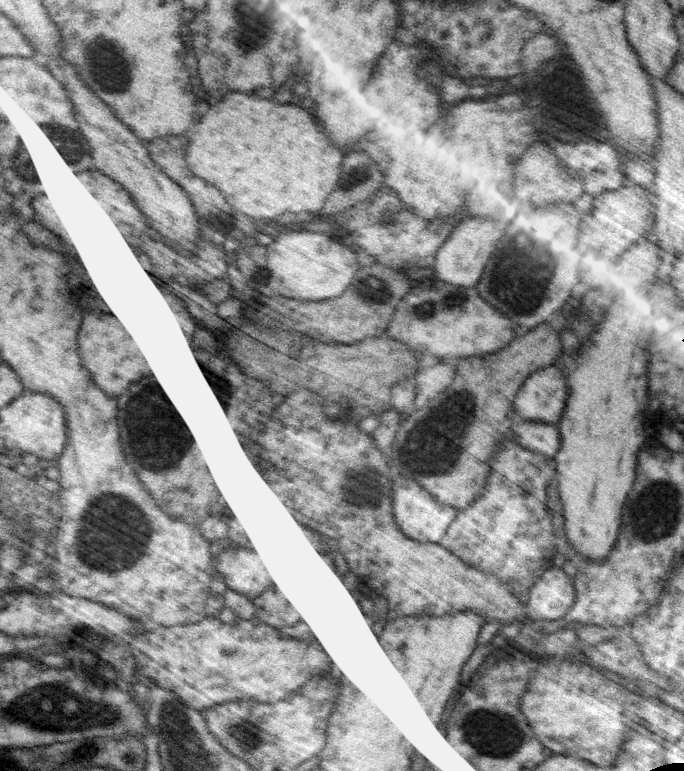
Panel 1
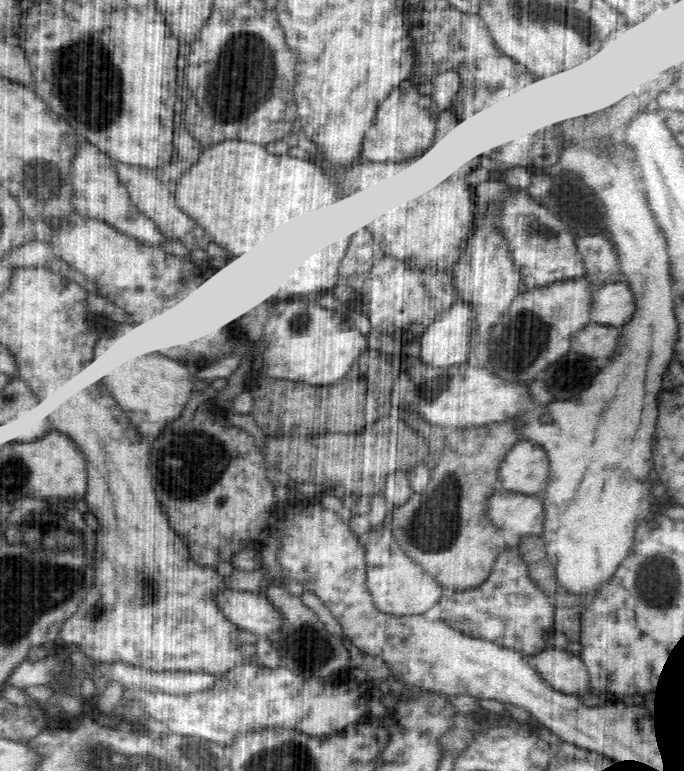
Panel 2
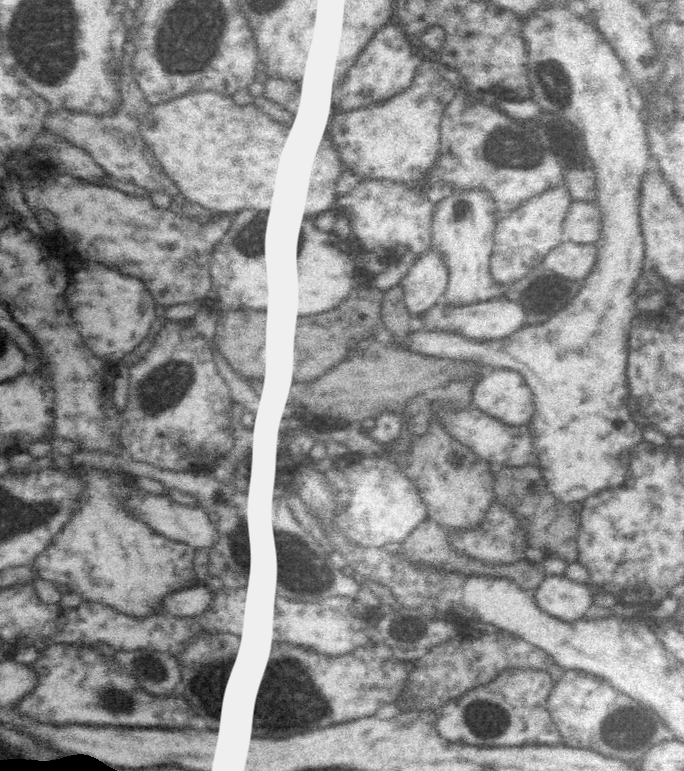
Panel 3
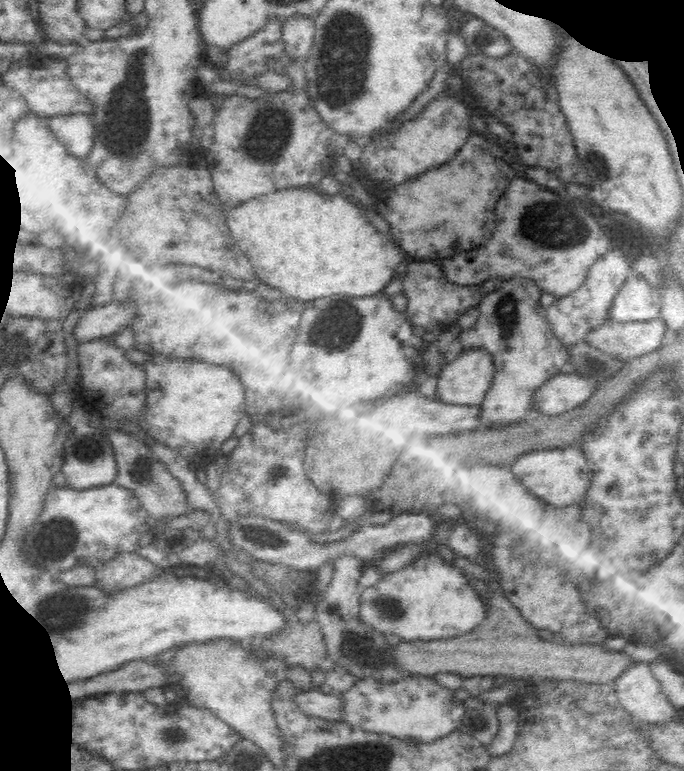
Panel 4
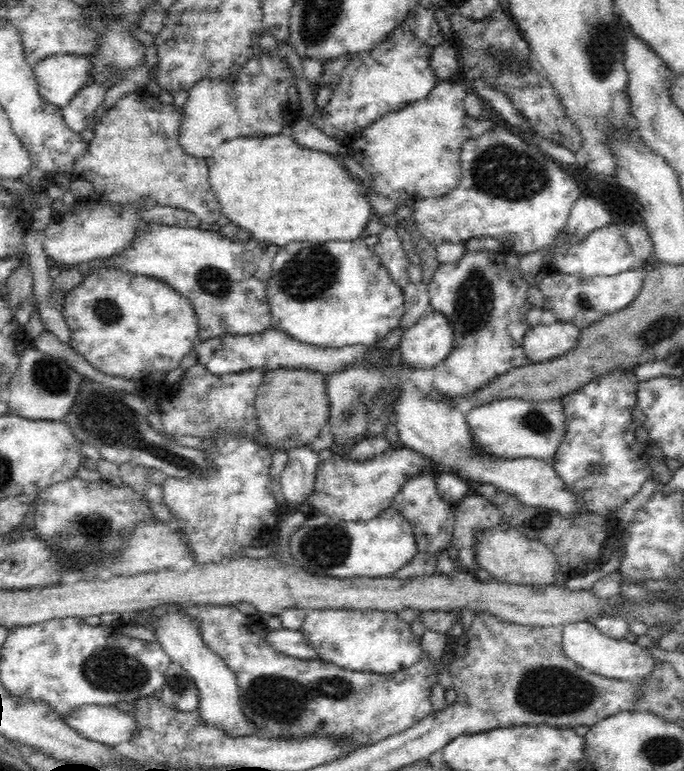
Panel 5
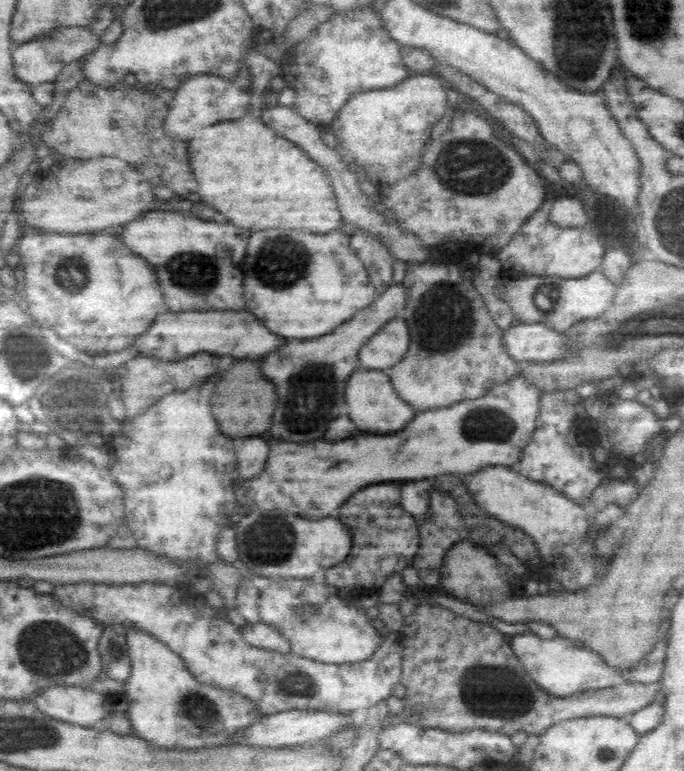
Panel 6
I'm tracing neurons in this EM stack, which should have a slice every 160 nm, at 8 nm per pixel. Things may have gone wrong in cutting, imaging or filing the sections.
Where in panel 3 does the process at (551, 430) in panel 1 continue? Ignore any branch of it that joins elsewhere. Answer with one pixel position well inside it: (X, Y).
(504, 446)

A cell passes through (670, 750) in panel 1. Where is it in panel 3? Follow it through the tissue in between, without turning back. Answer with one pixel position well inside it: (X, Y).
(669, 760)

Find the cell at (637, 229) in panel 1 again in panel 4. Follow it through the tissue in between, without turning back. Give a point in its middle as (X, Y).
(637, 300)

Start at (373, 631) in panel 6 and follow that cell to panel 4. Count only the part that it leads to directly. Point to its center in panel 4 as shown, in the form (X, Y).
(415, 709)

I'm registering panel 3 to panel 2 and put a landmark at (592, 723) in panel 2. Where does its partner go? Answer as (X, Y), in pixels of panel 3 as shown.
(581, 640)

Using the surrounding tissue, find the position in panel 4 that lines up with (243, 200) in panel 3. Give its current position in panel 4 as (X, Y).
(321, 289)

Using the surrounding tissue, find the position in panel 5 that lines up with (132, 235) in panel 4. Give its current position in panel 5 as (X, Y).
(105, 175)

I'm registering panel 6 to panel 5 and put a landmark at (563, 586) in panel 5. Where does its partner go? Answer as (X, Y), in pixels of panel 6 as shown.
(510, 588)

